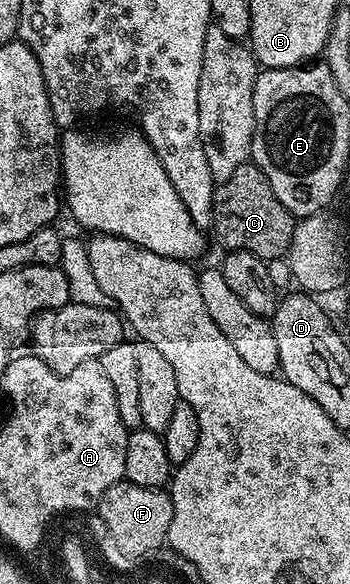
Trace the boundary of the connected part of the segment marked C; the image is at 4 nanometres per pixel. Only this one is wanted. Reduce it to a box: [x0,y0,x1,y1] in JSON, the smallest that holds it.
[209,161,296,261]

